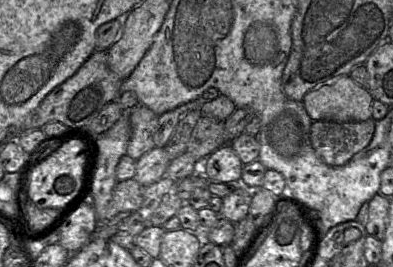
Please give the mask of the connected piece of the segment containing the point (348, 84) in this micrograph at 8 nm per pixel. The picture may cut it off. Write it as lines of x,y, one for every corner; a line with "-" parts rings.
349,75
332,78
307,92
303,106
313,121
365,121
372,118
374,98

